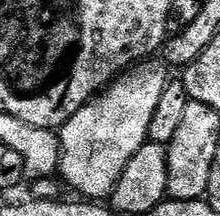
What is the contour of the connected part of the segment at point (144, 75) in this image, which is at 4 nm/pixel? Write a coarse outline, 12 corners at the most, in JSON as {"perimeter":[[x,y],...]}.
{"perimeter":[[134,64],[59,129],[59,176],[112,197],[171,82]]}

